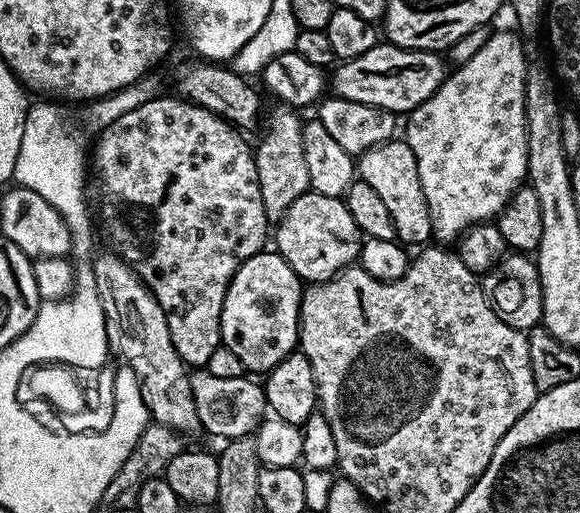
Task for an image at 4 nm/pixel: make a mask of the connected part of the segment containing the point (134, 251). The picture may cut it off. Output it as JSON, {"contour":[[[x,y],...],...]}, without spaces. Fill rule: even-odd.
{"contour":[[[160,96],[141,104],[141,108],[133,108],[133,112],[125,112],[121,120],[113,120],[113,124],[102,127],[98,131],[99,139],[95,142],[95,170],[99,173],[99,190],[103,193],[103,214],[107,217],[107,230],[111,233],[114,253],[118,254],[128,266],[134,269],[137,277],[150,288],[151,295],[161,304],[165,312],[165,320],[169,324],[169,336],[173,340],[173,348],[181,356],[181,360],[191,368],[206,367],[209,355],[221,344],[219,329],[221,328],[221,308],[225,304],[225,292],[231,283],[231,277],[254,254],[260,253],[269,242],[269,223],[265,204],[261,204],[261,188],[257,180],[255,155],[252,147],[242,133],[227,119],[188,102],[182,96],[166,98]]]}

